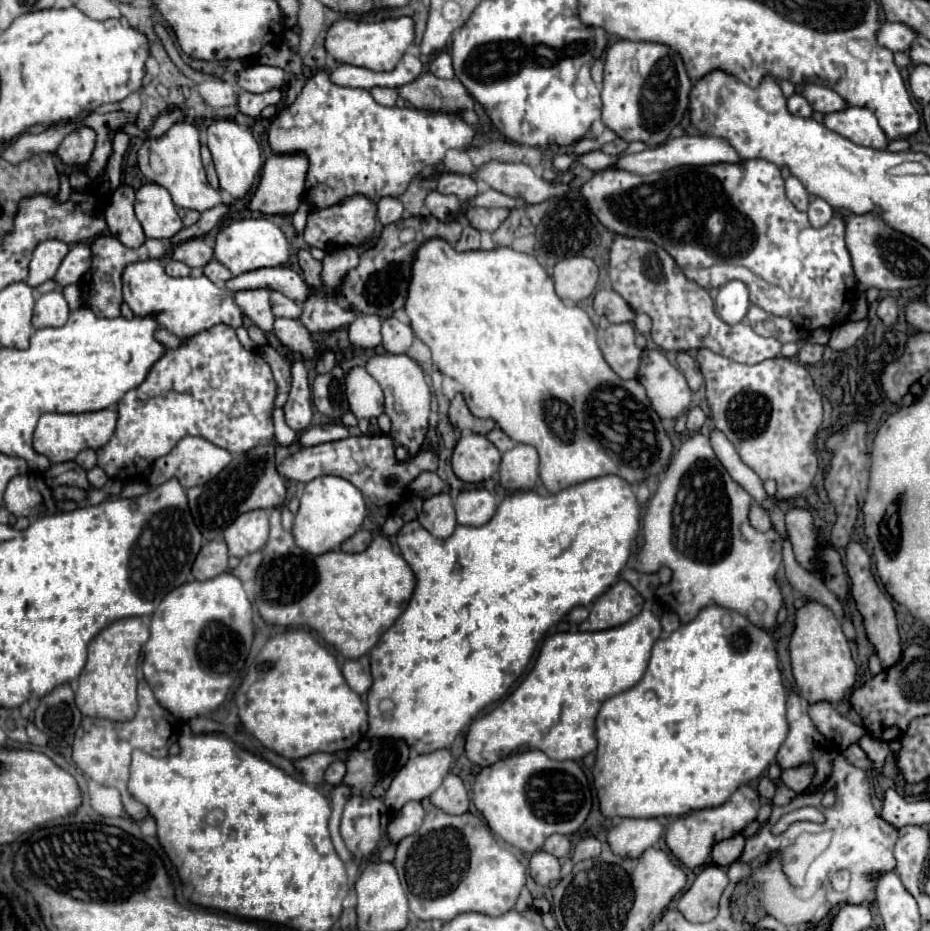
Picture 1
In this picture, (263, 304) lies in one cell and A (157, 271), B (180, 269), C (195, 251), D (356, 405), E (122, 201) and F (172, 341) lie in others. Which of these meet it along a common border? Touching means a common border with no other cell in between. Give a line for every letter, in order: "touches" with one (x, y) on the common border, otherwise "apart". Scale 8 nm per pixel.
A: touches (237, 304)
B: apart
C: apart
D: apart
E: apart
F: apart

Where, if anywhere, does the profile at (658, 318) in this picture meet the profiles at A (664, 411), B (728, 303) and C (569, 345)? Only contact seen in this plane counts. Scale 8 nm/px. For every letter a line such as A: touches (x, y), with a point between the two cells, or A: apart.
A: touches (660, 349)
B: touches (721, 317)
C: apart

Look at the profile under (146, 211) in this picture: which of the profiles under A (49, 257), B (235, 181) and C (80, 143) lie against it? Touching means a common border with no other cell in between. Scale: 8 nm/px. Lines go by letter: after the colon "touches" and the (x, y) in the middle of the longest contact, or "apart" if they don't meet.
A: apart
B: apart
C: apart

